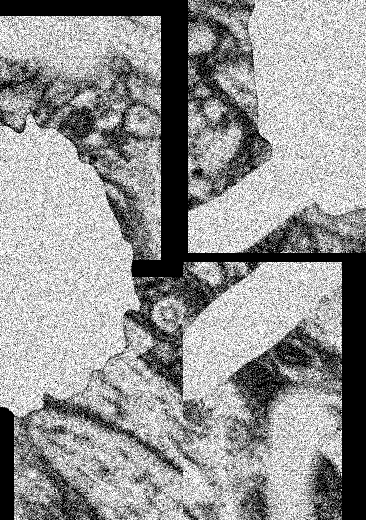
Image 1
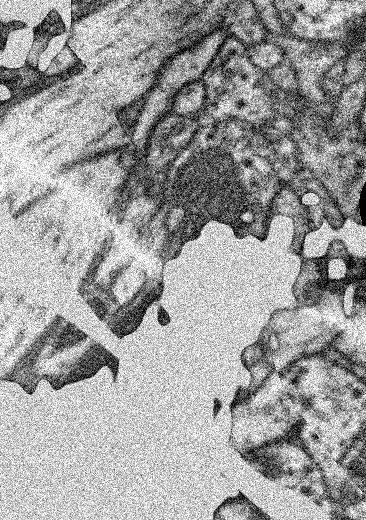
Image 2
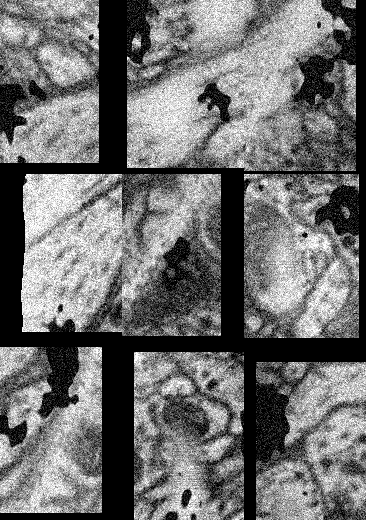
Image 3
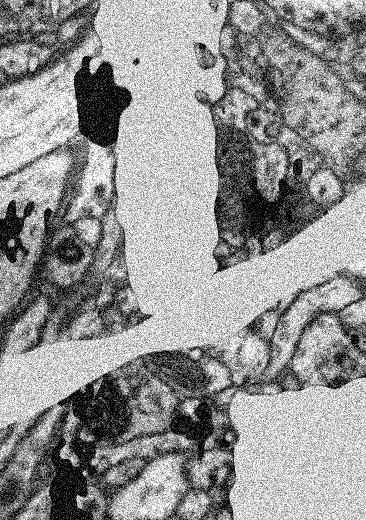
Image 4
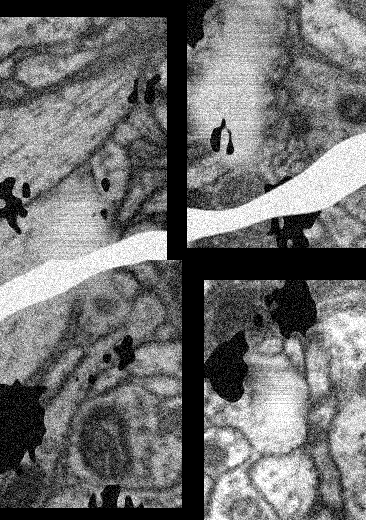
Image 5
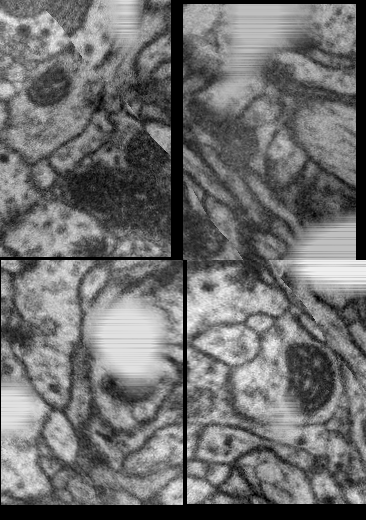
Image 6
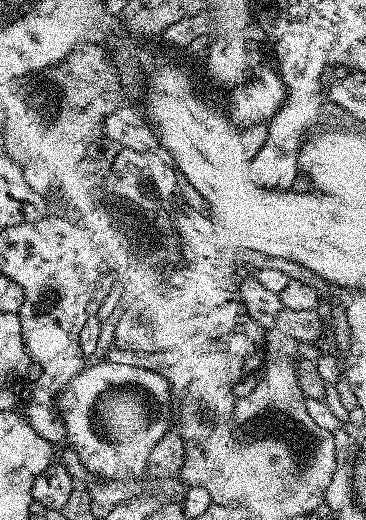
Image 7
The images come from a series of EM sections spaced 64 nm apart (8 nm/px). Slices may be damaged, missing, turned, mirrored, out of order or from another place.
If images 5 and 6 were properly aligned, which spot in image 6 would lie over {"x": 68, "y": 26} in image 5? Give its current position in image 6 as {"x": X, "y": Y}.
{"x": 331, "y": 40}

